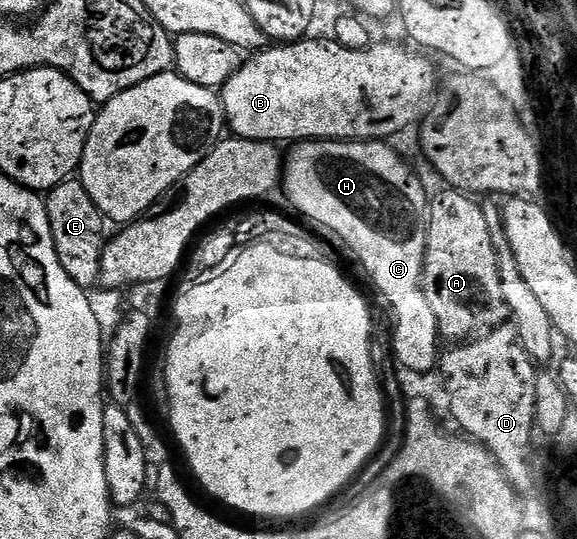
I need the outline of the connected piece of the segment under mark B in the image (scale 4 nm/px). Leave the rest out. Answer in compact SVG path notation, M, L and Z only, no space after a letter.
M307 36L302 41L296 40L290 44L271 44L258 52L252 53L251 58L244 61L229 76L229 80L221 88L221 101L223 103L223 117L230 133L237 138L252 138L258 142L273 142L276 144L294 144L300 140L387 140L390 134L399 134L406 126L411 126L419 118L427 97L435 90L435 66L430 62L426 53L412 48L410 45L402 46L399 42L379 42L370 44L363 50L350 50L336 42L334 37L311 38Z

